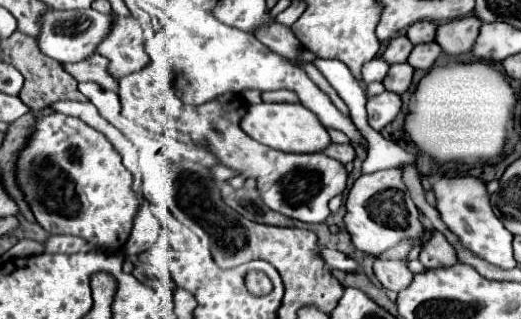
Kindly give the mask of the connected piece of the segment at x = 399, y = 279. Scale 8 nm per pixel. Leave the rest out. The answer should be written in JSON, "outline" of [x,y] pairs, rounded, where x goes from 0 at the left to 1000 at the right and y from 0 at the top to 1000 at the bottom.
{"outline":[[[720,815],[716,828],[720,865],[727,871],[727,884],[747,903],[747,909],[774,909],[777,897],[785,897],[785,884],[793,884],[793,853],[781,840],[781,815]]]}

